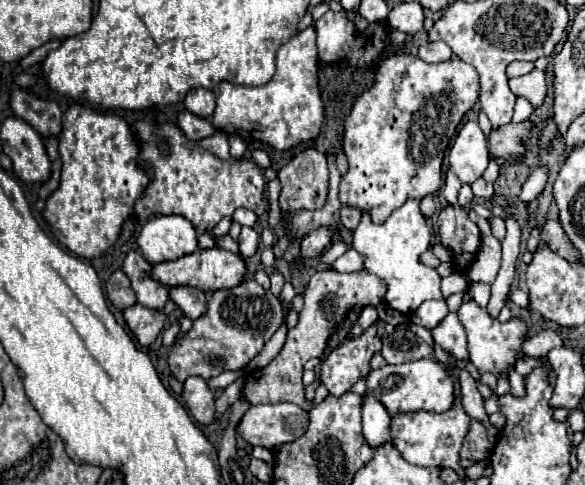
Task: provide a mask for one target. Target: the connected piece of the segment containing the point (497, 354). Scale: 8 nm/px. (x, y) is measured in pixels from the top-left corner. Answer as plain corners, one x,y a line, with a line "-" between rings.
474,300
462,304
462,308
458,310
458,316
460,316
460,322
466,330
468,354
470,354
470,360
474,362
476,370
480,374
492,372
492,374
502,374
502,376
508,378
508,372
514,368
514,364
520,358
524,358
522,344
526,340
526,334
528,334
530,326
520,316
510,318
508,322
502,324
498,318
492,318
486,308
480,308

